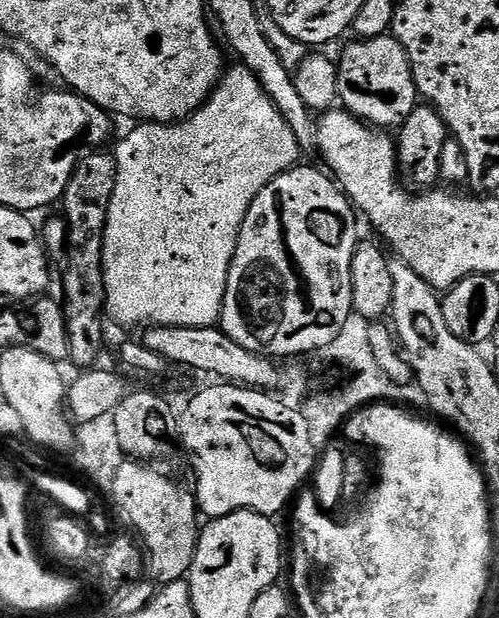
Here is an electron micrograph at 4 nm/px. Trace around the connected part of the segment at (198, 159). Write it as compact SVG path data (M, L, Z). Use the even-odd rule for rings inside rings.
M244 64L230 65L217 83L216 90L209 96L208 102L198 108L188 118L172 124L146 122L137 124L133 131L118 144L115 149L117 175L115 176L115 192L111 196L111 204L107 212L105 239L103 240L103 276L105 277L105 308L110 319L113 318L121 326L137 326L145 322L149 326L186 326L187 328L203 328L217 326L221 321L221 309L227 292L227 276L231 268L231 260L235 256L237 237L241 231L243 220L259 192L271 180L287 173L302 161L303 155L295 140L295 132L287 124L287 120L279 108L271 100L251 68Z

